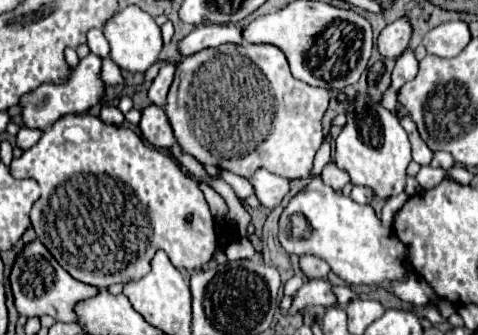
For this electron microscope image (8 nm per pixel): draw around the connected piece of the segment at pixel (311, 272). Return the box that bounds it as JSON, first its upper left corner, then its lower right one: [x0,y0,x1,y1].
[300,254,330,278]

